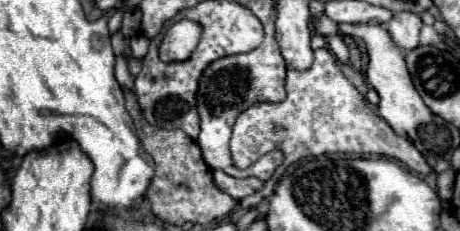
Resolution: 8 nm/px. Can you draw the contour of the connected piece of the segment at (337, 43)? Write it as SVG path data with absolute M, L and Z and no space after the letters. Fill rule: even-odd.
M331 35L327 37L328 40L328 46L330 48L330 51L335 55L335 57L342 63L348 63L349 62L349 51L345 44L345 42L341 36L338 35Z

